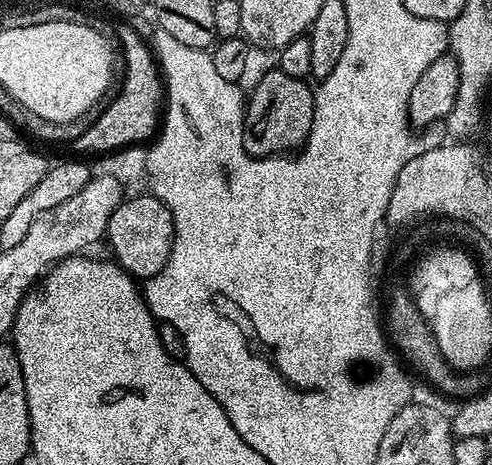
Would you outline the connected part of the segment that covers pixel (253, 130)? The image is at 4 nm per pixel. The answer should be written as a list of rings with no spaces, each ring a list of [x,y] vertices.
[[[271,68],[262,79],[254,86],[254,91],[249,91],[248,101],[244,106],[244,121],[242,124],[242,143],[247,154],[253,158],[273,158],[285,155],[287,152],[294,152],[305,143],[310,129],[314,123],[314,99],[315,91],[309,81],[288,76],[288,72]]]

